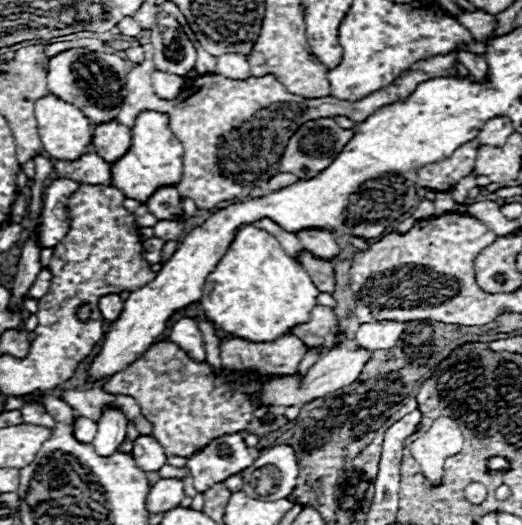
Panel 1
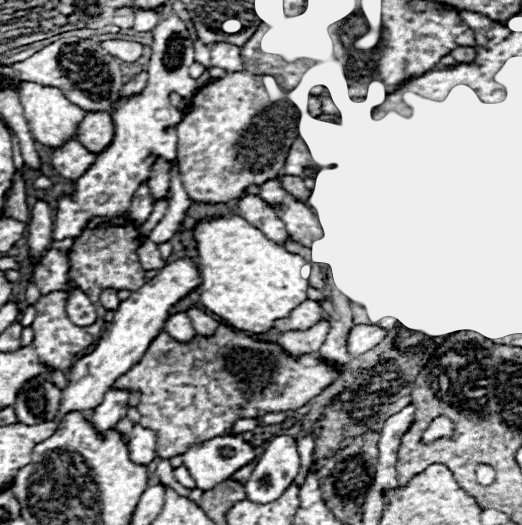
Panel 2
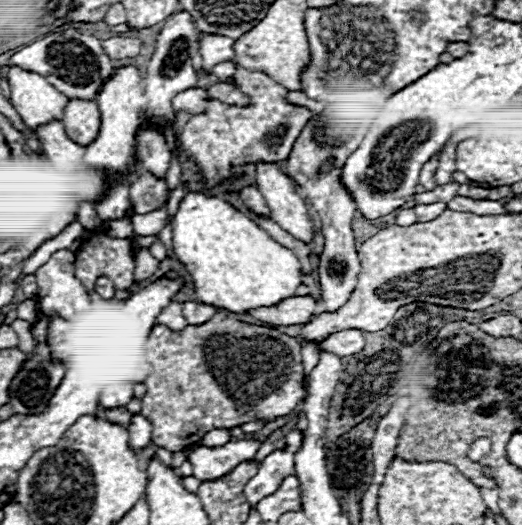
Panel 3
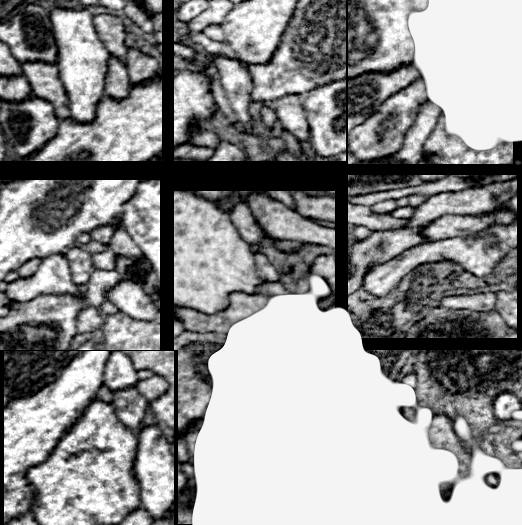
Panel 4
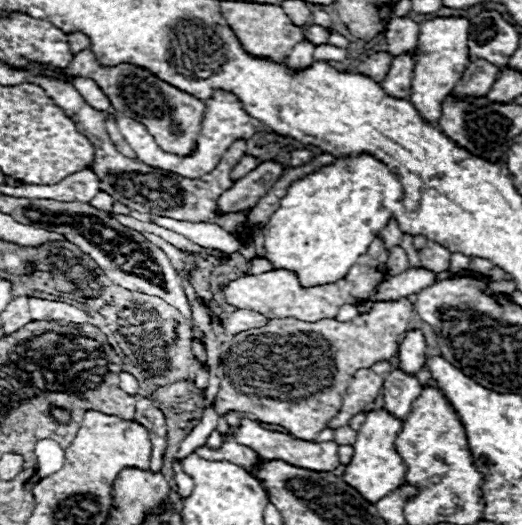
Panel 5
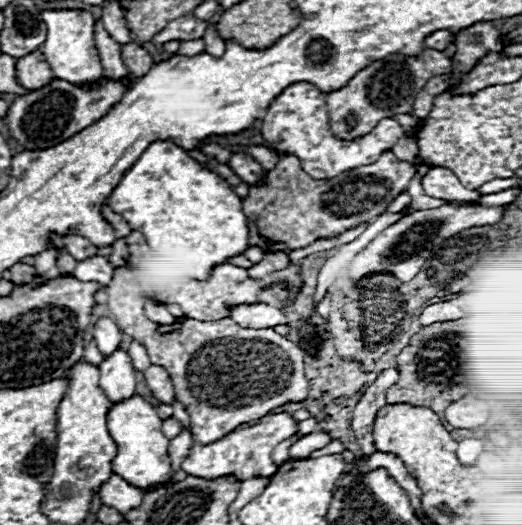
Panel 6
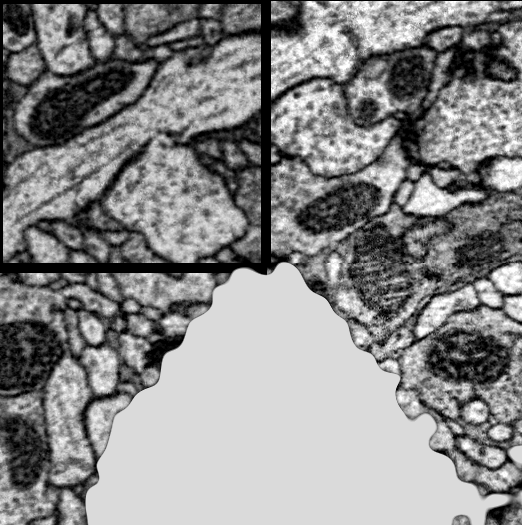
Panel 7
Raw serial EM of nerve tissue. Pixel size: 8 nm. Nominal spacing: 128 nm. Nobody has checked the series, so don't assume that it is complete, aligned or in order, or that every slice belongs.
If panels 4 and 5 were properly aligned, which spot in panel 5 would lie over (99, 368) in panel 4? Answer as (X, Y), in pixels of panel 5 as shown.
(425, 368)

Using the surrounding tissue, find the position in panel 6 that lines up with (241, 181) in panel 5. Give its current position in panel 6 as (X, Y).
(280, 181)

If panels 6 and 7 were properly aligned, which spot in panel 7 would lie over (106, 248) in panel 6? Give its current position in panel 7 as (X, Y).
(108, 252)

